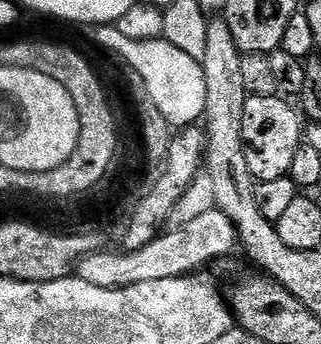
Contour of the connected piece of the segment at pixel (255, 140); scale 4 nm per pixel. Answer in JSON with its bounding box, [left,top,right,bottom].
[241,95,303,181]

